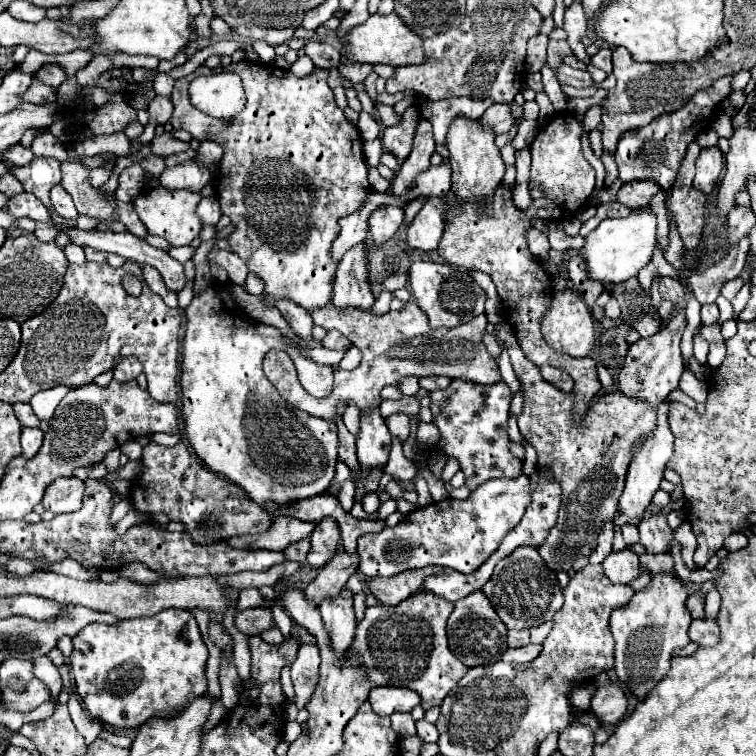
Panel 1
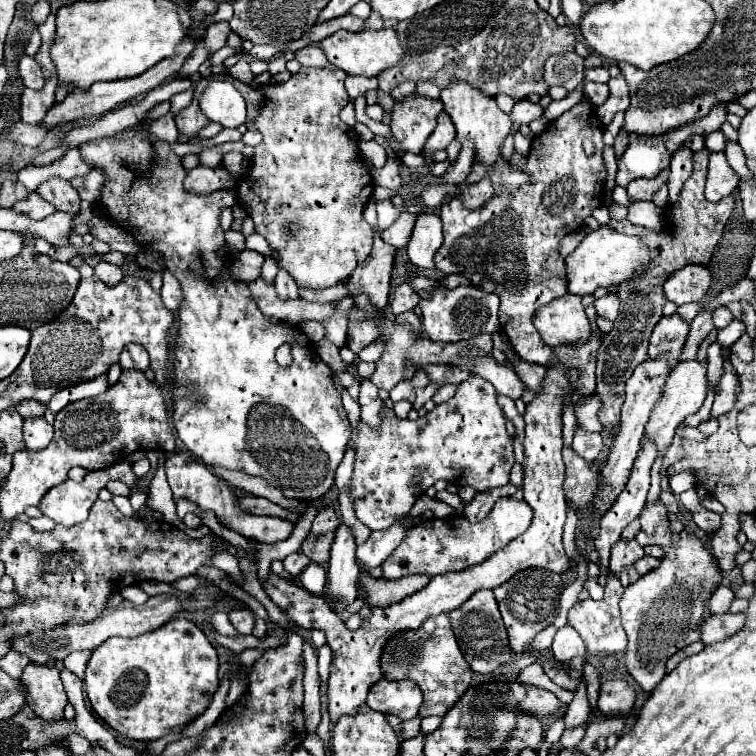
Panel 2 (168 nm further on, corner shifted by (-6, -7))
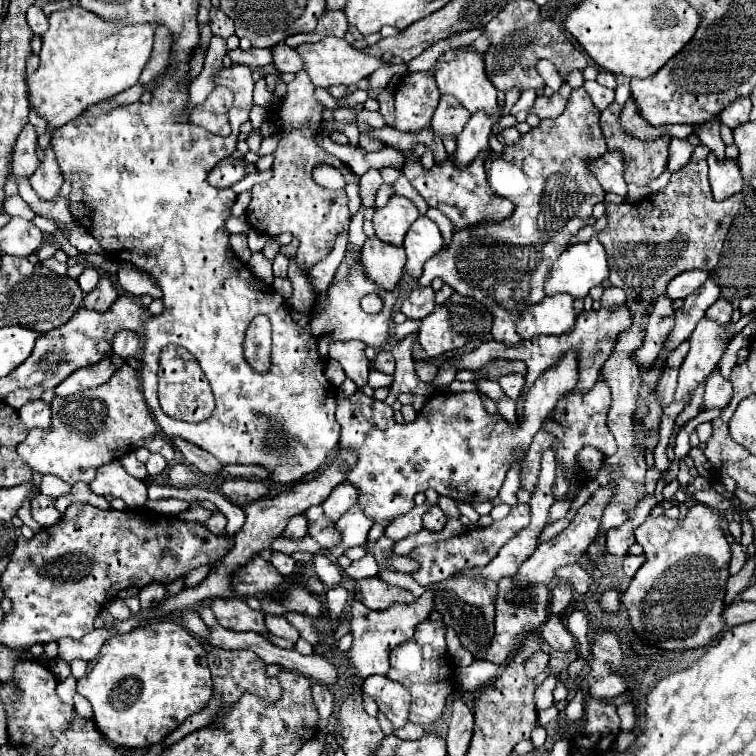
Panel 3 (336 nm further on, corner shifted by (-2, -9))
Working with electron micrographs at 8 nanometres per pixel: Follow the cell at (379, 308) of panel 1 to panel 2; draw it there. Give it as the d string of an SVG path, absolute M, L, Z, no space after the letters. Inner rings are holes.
M401 283L401 285L395 289L395 293L393 293L391 311L393 311L395 315L399 315L399 313L413 311L417 305L419 305L419 295L409 287L409 283Z

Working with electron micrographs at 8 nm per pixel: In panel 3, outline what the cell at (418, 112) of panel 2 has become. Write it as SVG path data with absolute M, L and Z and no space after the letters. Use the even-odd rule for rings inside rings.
M427 73L405 75L395 89L395 129L417 133L429 127L439 103L435 79Z

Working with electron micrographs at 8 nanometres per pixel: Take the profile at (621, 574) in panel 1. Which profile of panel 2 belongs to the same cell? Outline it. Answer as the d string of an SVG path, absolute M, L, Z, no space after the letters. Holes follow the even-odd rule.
M619 539L611 547L611 571L617 573L621 567L631 567L639 557L643 557L643 547L635 539Z

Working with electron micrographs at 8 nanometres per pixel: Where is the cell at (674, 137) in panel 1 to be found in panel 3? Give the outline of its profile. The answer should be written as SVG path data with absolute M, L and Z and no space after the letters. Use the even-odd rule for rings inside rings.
M607 151L603 157L593 161L591 171L593 171L593 175L597 177L597 181L601 183L601 187L605 191L613 191L621 197L627 195L625 181L623 181L625 165L623 165L623 155L621 153L609 153Z

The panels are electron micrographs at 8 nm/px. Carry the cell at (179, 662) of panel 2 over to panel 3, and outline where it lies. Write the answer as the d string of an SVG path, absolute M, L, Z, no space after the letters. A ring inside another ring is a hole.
M151 621L133 633L107 639L95 661L87 665L87 673L77 681L77 693L89 699L95 723L109 741L123 747L143 749L163 741L187 717L199 713L209 703L213 683L207 651L183 625L175 621Z

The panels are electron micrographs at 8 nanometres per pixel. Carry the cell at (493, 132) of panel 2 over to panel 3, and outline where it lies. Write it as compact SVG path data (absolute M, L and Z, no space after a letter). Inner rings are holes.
M461 47L459 57L455 61L437 65L435 81L437 81L437 87L439 87L441 95L453 95L469 113L485 111L487 117L491 117L495 121L501 117L497 113L497 91L491 85L491 81L485 77L485 67L483 67L481 53L467 53L465 47Z

